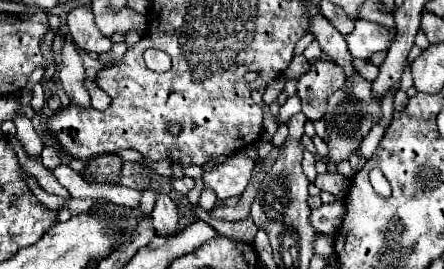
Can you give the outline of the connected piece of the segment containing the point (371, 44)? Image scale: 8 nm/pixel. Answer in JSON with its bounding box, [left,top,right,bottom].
[345,19,395,59]

